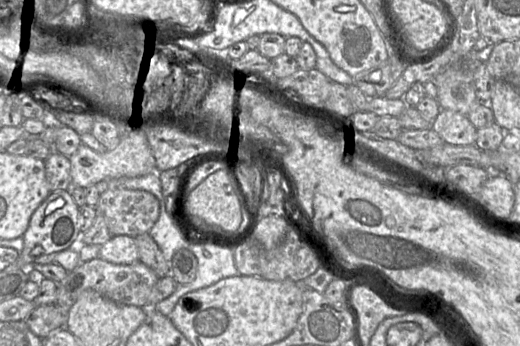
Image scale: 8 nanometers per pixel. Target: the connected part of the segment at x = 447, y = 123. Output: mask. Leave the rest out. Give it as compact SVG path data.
M440 110L431 128L440 136L444 143L464 146L474 145L477 129L466 115L451 110Z

